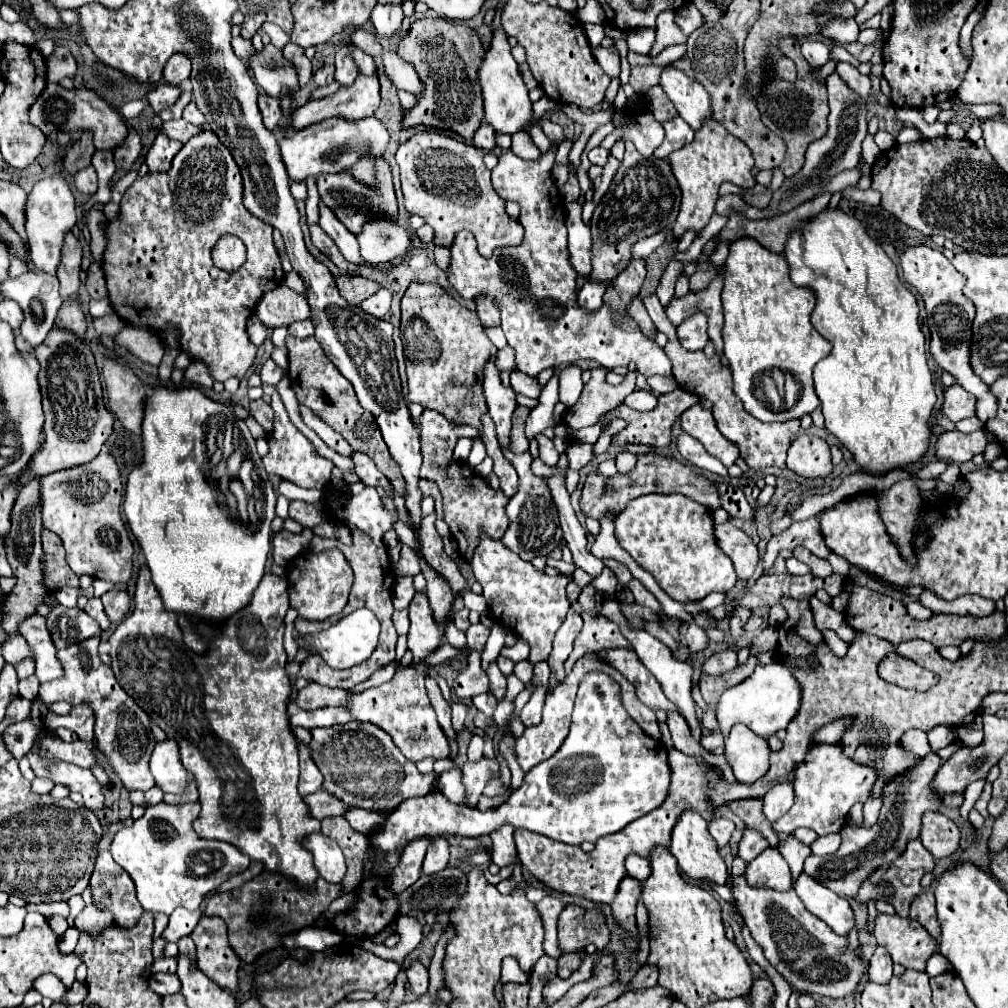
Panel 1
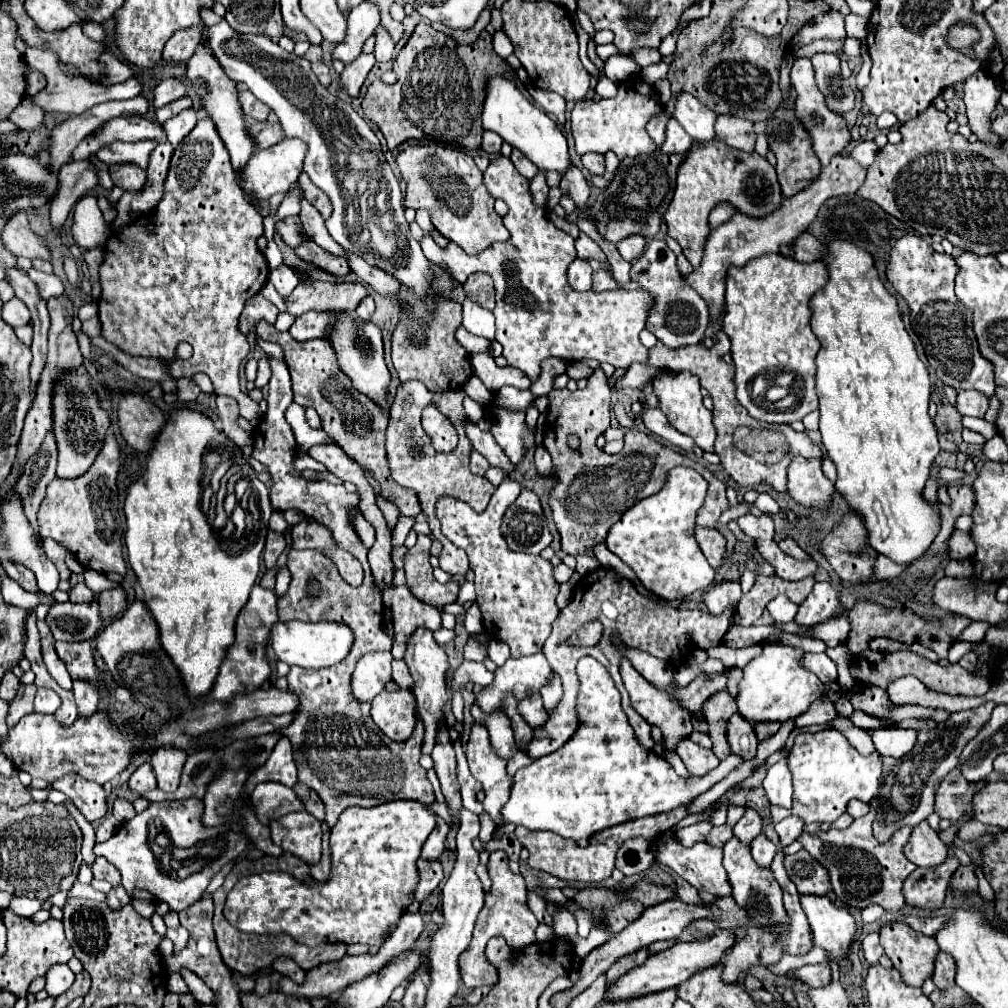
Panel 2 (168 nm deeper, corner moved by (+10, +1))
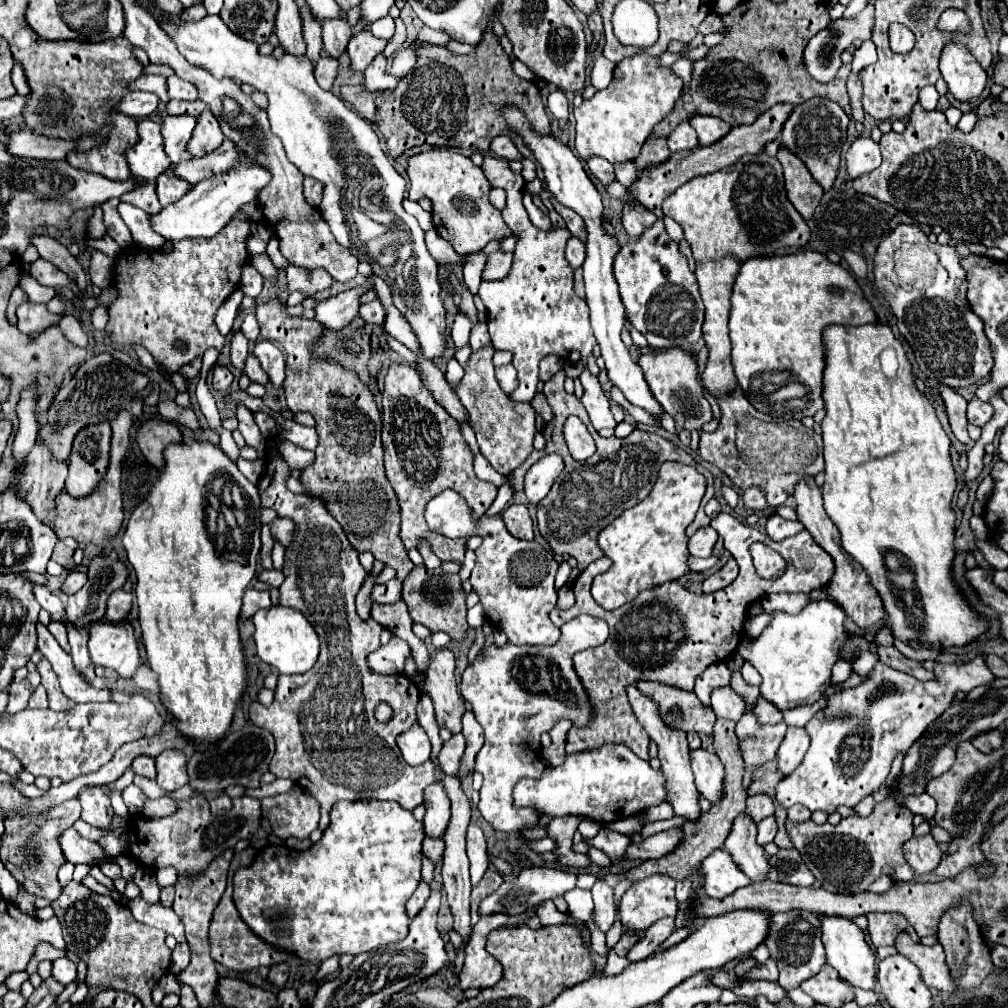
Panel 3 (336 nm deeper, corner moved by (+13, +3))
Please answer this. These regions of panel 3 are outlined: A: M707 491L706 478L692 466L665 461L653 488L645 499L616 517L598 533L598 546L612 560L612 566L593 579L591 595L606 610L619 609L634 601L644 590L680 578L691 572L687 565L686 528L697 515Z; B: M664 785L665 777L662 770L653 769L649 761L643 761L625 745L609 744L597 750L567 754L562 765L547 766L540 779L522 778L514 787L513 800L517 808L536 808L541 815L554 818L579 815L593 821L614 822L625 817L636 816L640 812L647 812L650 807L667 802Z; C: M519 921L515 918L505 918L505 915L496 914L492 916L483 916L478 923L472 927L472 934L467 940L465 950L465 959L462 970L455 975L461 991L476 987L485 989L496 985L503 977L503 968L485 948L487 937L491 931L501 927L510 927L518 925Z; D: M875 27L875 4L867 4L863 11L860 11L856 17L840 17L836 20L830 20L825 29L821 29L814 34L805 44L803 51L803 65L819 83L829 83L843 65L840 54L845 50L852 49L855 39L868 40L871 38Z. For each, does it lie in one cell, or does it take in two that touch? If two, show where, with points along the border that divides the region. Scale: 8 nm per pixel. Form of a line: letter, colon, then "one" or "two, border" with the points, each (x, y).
A: one
B: one
C: one
D: one

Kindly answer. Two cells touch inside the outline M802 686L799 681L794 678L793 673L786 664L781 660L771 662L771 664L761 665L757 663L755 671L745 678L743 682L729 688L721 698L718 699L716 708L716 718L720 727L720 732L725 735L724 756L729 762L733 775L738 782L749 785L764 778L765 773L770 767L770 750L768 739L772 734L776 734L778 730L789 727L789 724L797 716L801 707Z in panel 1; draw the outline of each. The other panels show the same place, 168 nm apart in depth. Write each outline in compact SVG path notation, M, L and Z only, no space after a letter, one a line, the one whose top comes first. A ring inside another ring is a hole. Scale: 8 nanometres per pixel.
M781 660L771 664L757 663L755 671L743 682L729 688L718 699L716 718L723 735L729 735L732 726L744 725L754 734L769 739L778 730L789 727L801 707L802 686Z
M732 726L725 736L724 756L738 782L749 785L764 778L770 767L768 739L757 736L748 726Z

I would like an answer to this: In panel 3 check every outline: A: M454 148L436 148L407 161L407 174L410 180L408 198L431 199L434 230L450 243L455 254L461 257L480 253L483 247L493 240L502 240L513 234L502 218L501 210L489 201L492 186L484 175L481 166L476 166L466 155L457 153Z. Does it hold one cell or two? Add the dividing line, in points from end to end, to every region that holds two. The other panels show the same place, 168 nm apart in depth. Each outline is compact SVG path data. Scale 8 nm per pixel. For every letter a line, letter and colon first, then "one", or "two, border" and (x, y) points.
A: one

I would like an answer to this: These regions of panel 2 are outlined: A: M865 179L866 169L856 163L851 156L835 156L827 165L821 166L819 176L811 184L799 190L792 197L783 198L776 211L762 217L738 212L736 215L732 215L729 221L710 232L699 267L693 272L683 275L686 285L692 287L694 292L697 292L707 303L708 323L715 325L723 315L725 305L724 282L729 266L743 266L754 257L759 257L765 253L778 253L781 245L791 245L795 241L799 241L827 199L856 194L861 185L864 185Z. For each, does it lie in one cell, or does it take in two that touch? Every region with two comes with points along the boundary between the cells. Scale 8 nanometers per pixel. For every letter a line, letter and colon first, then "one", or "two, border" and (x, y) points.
A: one

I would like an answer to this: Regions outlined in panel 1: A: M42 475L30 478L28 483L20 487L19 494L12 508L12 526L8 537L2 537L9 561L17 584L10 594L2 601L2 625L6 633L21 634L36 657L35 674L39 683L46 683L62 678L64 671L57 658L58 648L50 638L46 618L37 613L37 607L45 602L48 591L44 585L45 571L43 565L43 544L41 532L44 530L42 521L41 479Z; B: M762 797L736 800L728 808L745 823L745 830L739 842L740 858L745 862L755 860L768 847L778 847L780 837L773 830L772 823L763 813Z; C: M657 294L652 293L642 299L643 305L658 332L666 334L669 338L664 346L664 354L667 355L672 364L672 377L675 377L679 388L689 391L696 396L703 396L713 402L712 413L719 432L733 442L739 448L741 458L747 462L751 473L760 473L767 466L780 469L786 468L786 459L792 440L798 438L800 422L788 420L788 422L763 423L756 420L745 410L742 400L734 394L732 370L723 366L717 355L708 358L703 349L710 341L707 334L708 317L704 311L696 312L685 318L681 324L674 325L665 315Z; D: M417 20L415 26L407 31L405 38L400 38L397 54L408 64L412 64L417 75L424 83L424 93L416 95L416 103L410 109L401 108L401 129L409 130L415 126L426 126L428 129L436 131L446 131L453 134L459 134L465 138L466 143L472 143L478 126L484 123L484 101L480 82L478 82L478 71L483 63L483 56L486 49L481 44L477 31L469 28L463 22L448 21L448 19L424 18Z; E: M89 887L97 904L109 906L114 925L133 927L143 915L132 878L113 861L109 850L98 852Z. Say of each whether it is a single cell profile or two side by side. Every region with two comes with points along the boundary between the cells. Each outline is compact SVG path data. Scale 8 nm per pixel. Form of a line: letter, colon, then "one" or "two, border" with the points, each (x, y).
A: two, border (36, 613), (29, 615), (17, 627), (20, 633)
B: two, border (746, 827), (756, 829), (770, 846)
C: two, border (676, 325), (674, 335), (686, 349), (702, 350)
D: one
E: one

